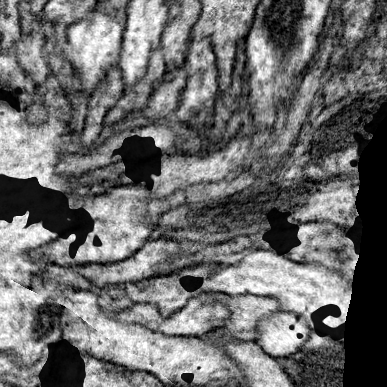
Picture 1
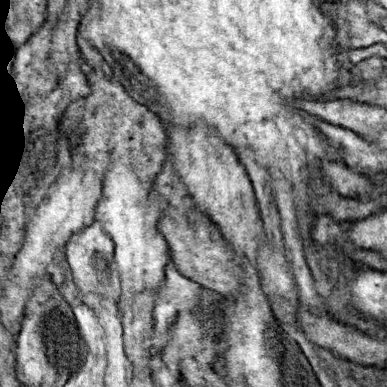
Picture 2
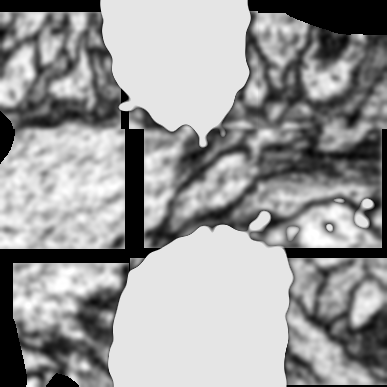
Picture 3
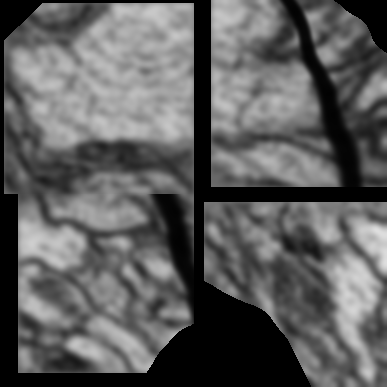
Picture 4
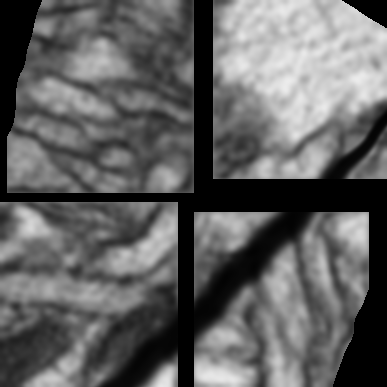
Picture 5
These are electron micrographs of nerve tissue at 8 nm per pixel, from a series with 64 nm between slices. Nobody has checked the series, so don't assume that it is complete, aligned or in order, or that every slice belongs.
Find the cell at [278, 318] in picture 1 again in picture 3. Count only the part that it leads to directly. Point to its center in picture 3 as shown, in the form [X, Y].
[370, 297]

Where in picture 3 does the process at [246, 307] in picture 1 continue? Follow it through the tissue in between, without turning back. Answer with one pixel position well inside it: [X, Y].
[334, 301]

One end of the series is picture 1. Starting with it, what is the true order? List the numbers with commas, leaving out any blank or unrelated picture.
1, 5, 3, 2, 4

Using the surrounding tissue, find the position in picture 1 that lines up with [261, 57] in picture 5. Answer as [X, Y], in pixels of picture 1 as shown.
[23, 160]

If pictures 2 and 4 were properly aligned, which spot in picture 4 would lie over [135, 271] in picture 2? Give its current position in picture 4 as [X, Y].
[75, 264]

